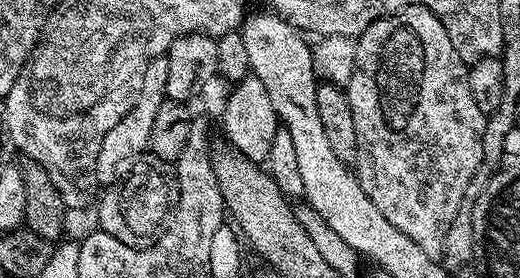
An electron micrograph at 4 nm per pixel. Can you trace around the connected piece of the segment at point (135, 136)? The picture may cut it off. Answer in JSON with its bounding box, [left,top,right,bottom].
[93,56,168,187]

